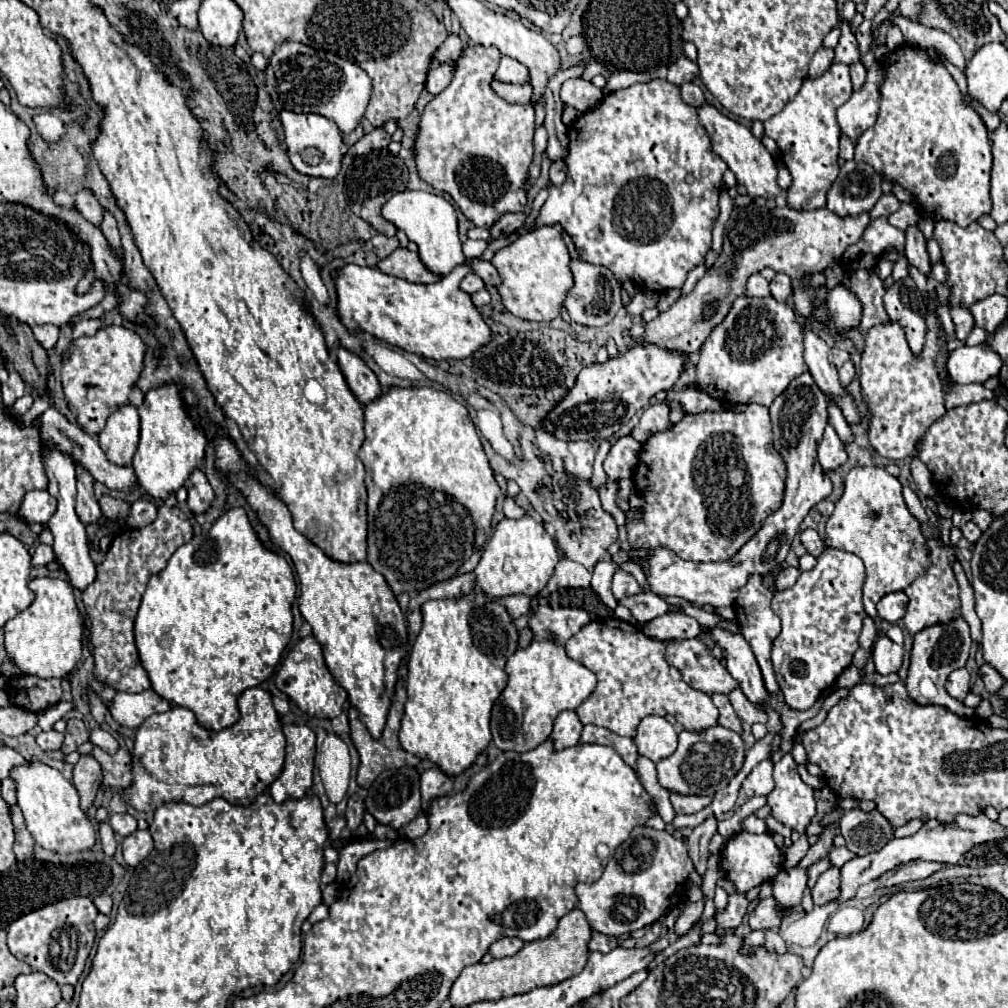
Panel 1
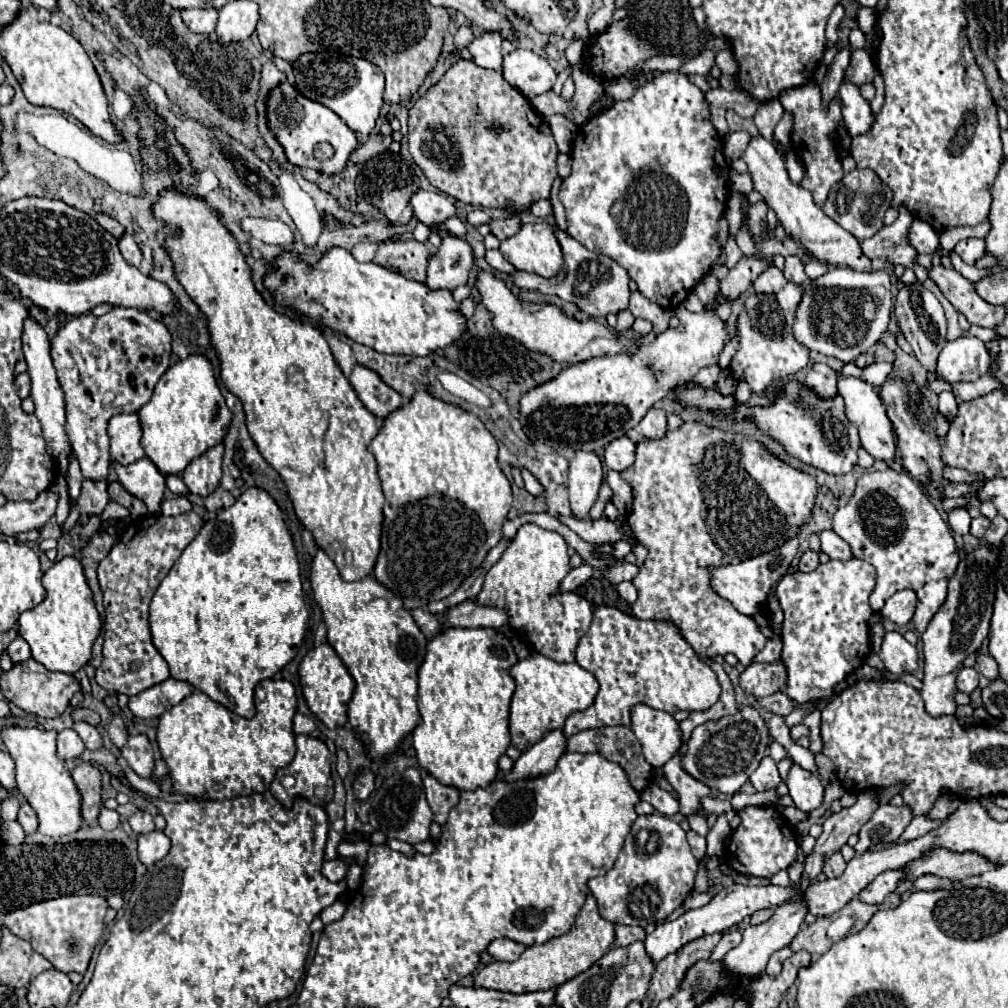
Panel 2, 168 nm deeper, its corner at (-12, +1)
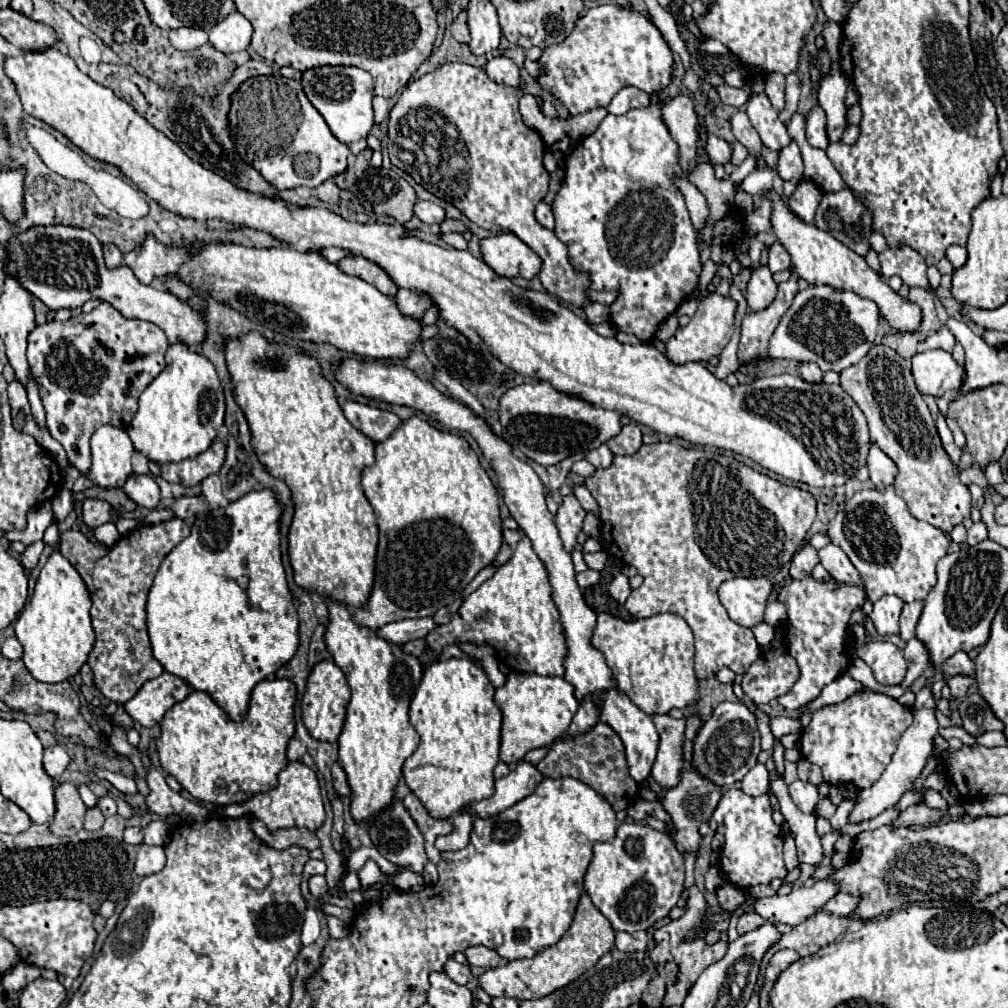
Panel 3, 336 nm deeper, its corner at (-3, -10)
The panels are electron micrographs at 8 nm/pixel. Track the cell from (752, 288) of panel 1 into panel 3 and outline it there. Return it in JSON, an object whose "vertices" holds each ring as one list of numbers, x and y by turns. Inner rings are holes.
{"vertices":[[758,267,758,269,752,271,752,277,748,281,744,297,746,297,748,307,752,311,760,311,760,309,766,309,772,303,772,299,776,297,776,291,778,291,778,285,772,279,770,269]]}

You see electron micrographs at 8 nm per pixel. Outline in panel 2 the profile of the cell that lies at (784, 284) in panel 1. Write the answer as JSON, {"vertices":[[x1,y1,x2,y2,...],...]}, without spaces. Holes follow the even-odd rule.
{"vertices":[[785,256,785,268,783,268,783,274,785,274,787,280,791,280,791,282,795,282,795,284,803,284,803,282,807,280,799,256]]}

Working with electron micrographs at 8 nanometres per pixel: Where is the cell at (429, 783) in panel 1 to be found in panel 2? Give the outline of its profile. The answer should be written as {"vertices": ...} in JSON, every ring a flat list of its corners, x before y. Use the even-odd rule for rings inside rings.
{"vertices":[[425,776,423,778,423,786,425,786,425,794,427,794,429,808,433,812,433,820,439,826,443,826,447,822,449,810,453,806,457,806,457,802,459,802,459,790,441,784,433,776]]}

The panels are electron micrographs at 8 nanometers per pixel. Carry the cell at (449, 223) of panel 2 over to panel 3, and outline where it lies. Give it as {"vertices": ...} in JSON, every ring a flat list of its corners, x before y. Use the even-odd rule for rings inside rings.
{"vertices":[[328,247,328,249,324,249,324,251,322,251,322,255,324,255,330,263,338,263,340,259,350,257,352,253,350,253,350,251,344,251,344,249,340,249,340,247]]}

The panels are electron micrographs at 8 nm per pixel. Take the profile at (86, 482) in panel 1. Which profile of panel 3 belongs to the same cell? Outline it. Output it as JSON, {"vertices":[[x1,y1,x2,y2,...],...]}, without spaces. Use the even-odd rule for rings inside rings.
{"vertices":[[100,303,92,313,82,313,82,315,76,315,68,321,50,321,50,323,44,323,44,325,38,325,30,337,28,337,28,363,32,367,32,375,38,383,38,391,40,391,40,399,42,399,42,405,46,409,46,425,48,425,48,431,50,435,62,443,62,447,66,449,66,455,68,455,68,461,82,473,82,475,88,475,88,467,92,465,92,455,90,455,90,437,92,433,100,427,100,425,124,425,128,427,130,421,134,419,136,415,136,409,138,409,138,397,140,393,144,391,144,387,148,387,148,383,152,383,152,379,156,379,156,375,160,375,160,371,164,371,166,363,164,363,164,355,166,355,166,349,168,349,168,339,164,335,164,331,160,327,156,327,154,323,148,323,148,321,138,321,138,319,124,319,112,305,108,303]]}

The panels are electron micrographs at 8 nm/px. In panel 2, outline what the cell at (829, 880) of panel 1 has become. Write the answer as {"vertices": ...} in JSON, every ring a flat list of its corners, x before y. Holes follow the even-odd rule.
{"vertices":[[835,852,825,858,825,862,823,862,825,876,841,876,843,870,845,870,845,860,843,860,841,852]]}

